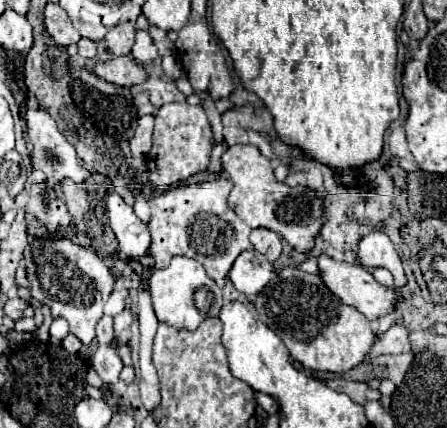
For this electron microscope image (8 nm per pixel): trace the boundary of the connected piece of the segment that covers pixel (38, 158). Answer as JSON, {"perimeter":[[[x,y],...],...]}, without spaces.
{"perimeter":[[[38,105],[34,109],[26,109],[24,135],[26,135],[26,141],[28,141],[28,149],[30,149],[32,169],[40,169],[46,175],[48,189],[54,189],[54,185],[62,185],[64,179],[70,179],[76,185],[82,185],[86,181],[86,177],[90,177],[92,171],[88,171],[84,167],[84,163],[78,159],[74,145],[62,135],[62,131],[58,129],[54,117],[48,113],[46,107]]]}

